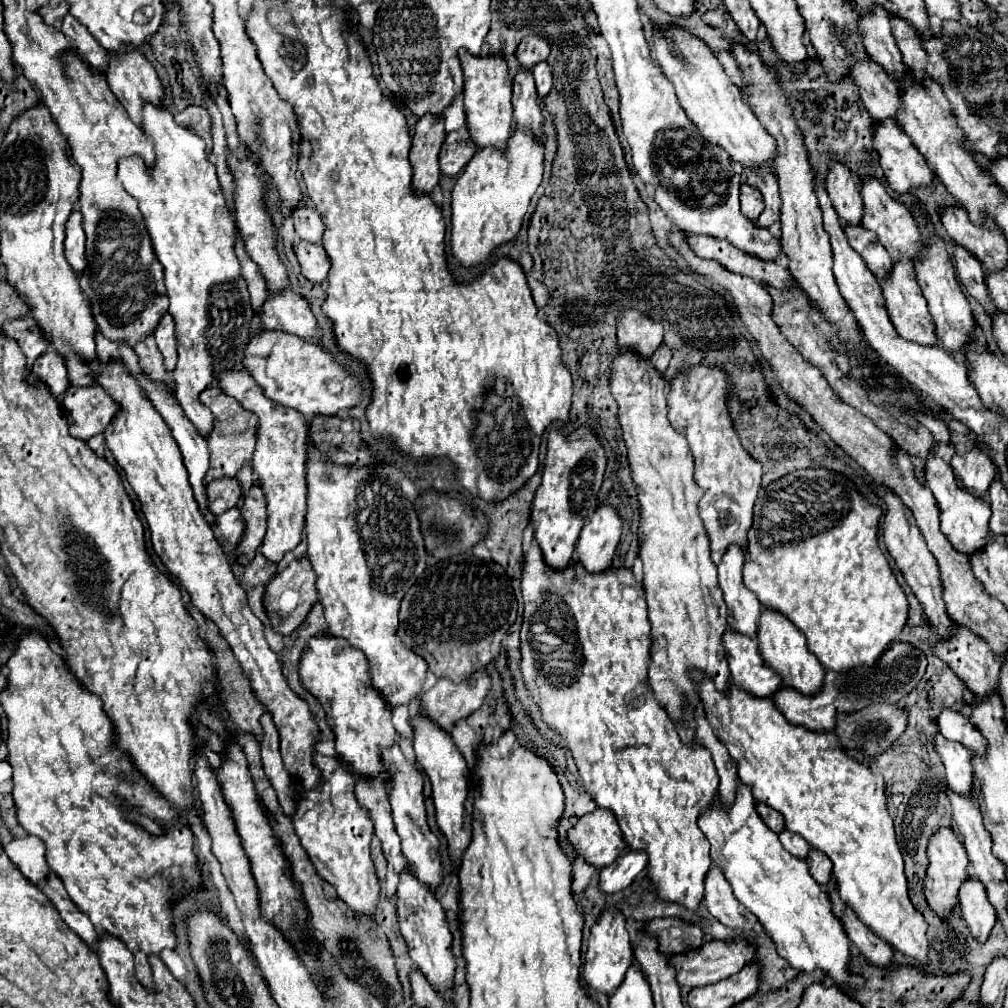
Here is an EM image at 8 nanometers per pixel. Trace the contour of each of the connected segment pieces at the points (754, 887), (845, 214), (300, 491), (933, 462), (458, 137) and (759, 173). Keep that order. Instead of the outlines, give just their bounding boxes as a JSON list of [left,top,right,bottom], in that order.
[[697,782,863,986],[825,162,863,224],[219,370,307,564],[925,456,991,556],[439,126,477,176],[745,166,781,228]]

